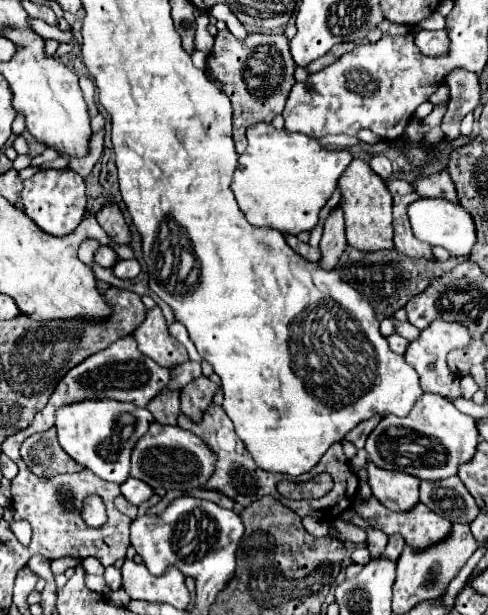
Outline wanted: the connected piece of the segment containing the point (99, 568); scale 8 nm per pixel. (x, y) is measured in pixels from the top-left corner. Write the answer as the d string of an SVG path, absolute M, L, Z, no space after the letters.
M86 558L86 560L82 560L82 568L88 574L98 574L98 576L104 574L104 566L102 566L102 562L98 558Z

